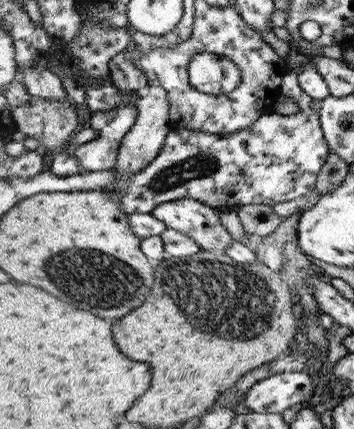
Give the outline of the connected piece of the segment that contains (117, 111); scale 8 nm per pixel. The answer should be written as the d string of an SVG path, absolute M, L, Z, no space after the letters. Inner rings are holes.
M135 102L120 104L109 111L93 111L90 127L98 131L95 139L72 149L85 171L99 172L116 168L123 138L138 119Z

